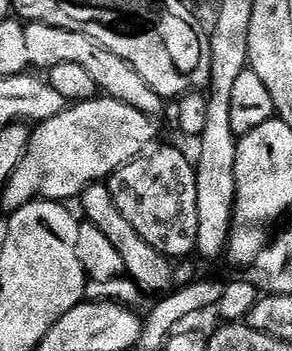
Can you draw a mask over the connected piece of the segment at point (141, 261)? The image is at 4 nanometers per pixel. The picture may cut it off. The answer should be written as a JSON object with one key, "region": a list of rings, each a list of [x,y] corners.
{"region":[[[97,183],[91,185],[89,189],[85,189],[82,194],[83,201],[86,221],[93,224],[94,227],[98,227],[98,230],[110,239],[111,246],[122,257],[122,262],[125,264],[124,272],[131,278],[131,281],[145,295],[152,295],[152,293],[160,293],[156,295],[167,294],[173,288],[173,286],[171,287],[173,262],[158,251],[154,251],[154,247],[150,247],[150,243],[146,243],[146,239],[142,239],[138,235],[138,231],[134,231],[134,227],[130,227],[130,223],[122,216],[122,211],[118,211],[118,207],[114,203],[114,195],[110,195],[107,184]]]}

